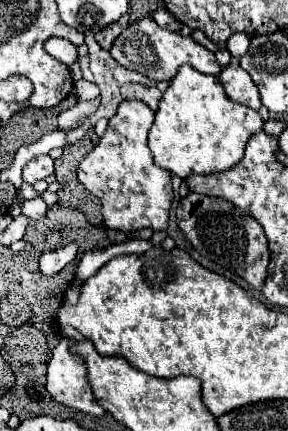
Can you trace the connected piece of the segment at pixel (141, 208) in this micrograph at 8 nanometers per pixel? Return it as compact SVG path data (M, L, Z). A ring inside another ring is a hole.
M123 101L117 113L109 119L99 145L79 163L77 175L83 187L97 195L103 205L103 223L107 229L131 233L141 229L165 231L169 207L173 201L171 175L153 163L147 147L147 133L155 113L141 101Z

